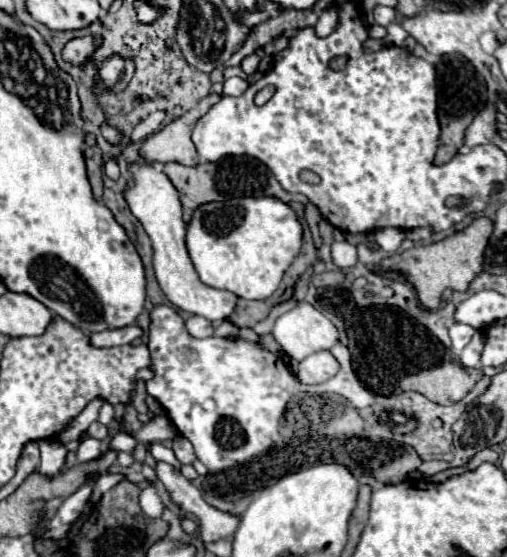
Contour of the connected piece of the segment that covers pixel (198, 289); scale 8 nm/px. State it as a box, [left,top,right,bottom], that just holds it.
[124,163,238,321]

